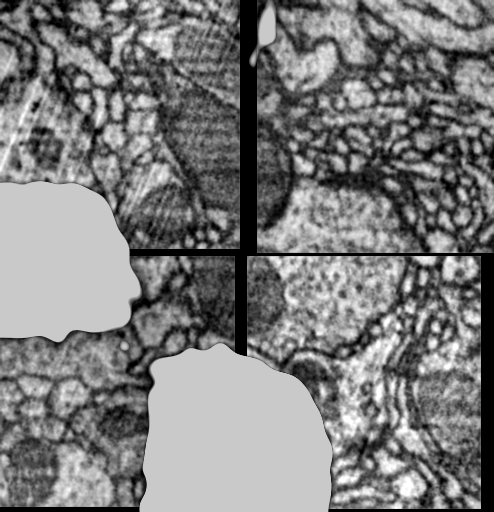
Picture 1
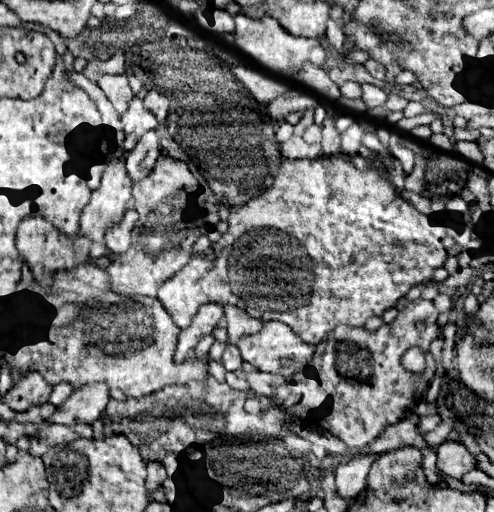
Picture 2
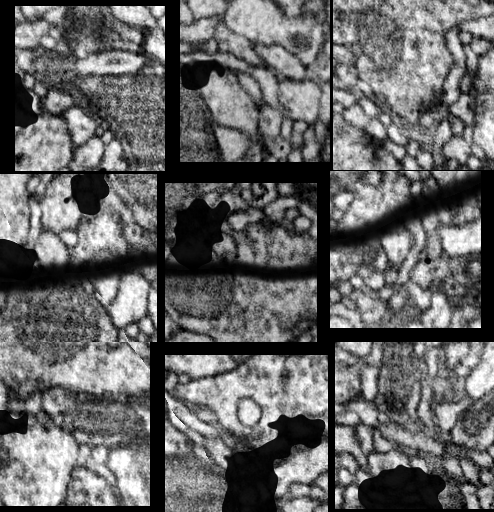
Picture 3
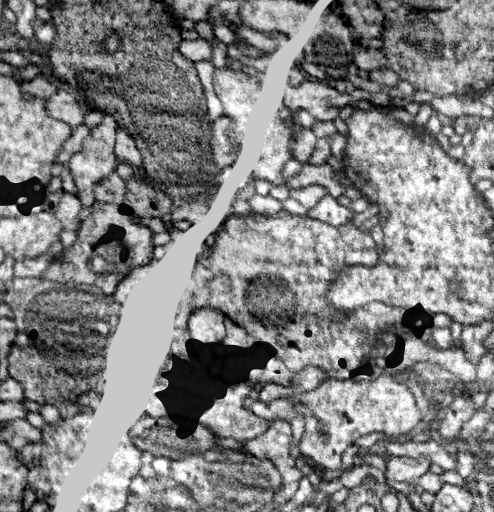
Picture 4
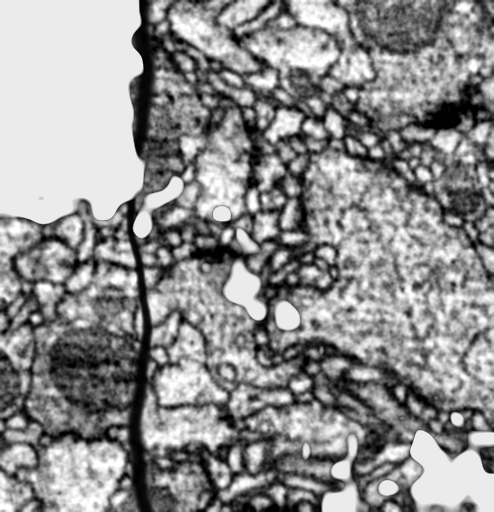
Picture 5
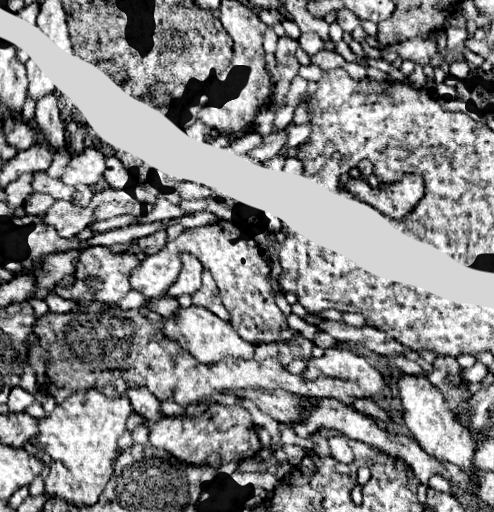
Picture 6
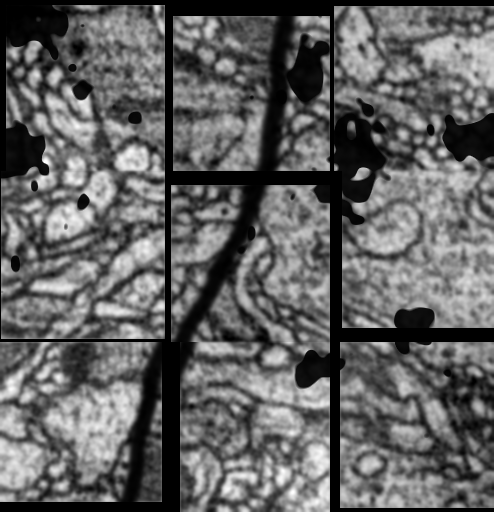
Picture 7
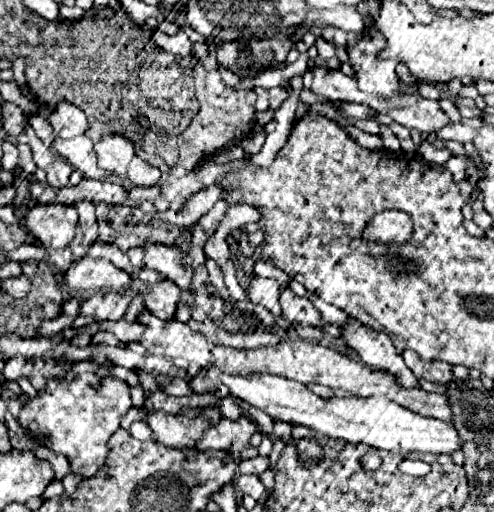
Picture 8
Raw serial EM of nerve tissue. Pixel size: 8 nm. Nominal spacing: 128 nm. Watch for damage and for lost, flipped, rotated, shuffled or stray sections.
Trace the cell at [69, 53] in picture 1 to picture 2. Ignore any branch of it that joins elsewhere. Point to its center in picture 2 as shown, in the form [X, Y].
[71, 19]

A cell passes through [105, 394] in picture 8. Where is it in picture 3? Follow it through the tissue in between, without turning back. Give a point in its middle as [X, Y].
[28, 471]

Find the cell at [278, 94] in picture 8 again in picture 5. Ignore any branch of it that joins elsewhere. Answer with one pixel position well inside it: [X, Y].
[265, 112]

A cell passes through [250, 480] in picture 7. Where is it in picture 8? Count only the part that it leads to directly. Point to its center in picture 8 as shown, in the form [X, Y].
[258, 465]

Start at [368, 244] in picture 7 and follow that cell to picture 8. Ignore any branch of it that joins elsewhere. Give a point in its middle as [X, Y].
[388, 228]

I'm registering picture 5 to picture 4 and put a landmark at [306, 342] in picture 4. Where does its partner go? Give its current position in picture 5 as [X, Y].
[250, 367]

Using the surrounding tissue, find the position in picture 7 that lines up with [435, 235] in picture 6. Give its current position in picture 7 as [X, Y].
[425, 272]

